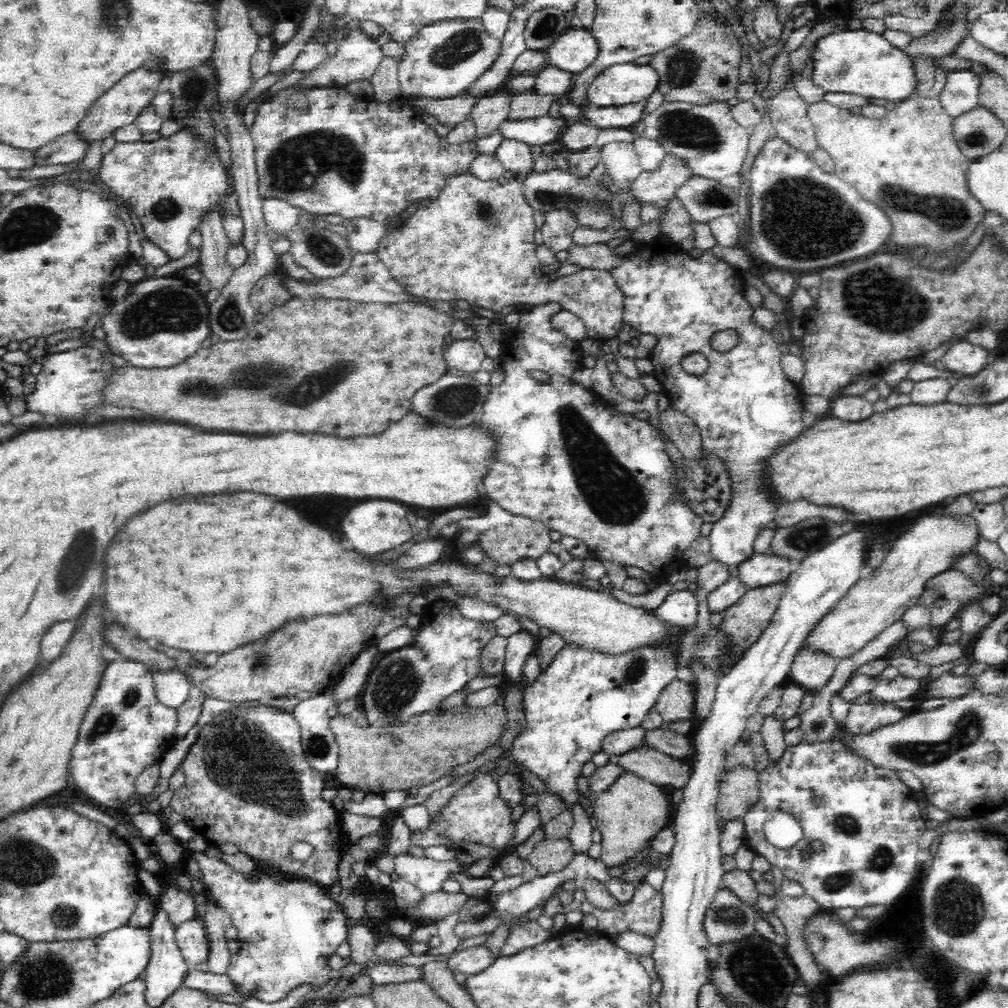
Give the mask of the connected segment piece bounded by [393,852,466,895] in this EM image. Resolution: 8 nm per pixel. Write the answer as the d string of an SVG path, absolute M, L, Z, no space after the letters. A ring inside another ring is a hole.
M409 852L393 856L394 870L400 878L414 884L422 895L439 891L452 872L465 872L466 869L457 860L439 861Z

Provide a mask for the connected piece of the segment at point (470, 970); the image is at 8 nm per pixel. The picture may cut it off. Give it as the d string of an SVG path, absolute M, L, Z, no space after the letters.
M474 945L462 949L448 958L448 966L460 974L466 976L476 976L480 972L484 972L490 966L496 956L485 945Z

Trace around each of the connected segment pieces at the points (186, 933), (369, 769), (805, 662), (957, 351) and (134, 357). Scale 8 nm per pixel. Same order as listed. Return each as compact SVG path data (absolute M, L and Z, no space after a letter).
M199 918L188 920L176 927L175 941L189 968L206 961L209 955L209 940L205 927Z
M501 701L483 708L474 708L474 706L466 706L466 704L457 708L448 708L448 710L434 707L428 712L413 714L405 721L396 724L387 722L381 727L369 724L366 728L362 728L356 722L355 715L337 714L330 719L332 732L339 746L336 780L342 784L342 787L350 788L350 790L364 790L364 792L378 795L383 795L390 790L416 791L422 786L436 782L439 778L448 776L456 766L474 761L493 744L499 744L504 730L506 730L507 721L506 709Z
M804 647L794 658L789 681L807 692L817 692L832 678L837 664L836 658L825 654L822 650Z
M964 339L952 344L940 360L943 362L945 370L963 375L973 375L986 365L989 353Z
M168 276L145 278L128 290L123 300L115 301L108 314L101 318L106 332L106 346L116 356L122 356L129 365L145 368L168 368L192 356L202 342L211 335L208 324L206 293L185 278Z

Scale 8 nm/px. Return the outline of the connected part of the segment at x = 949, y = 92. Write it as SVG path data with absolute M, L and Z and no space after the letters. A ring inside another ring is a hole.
M952 70L937 101L954 121L978 104L978 85L978 77L972 70Z

